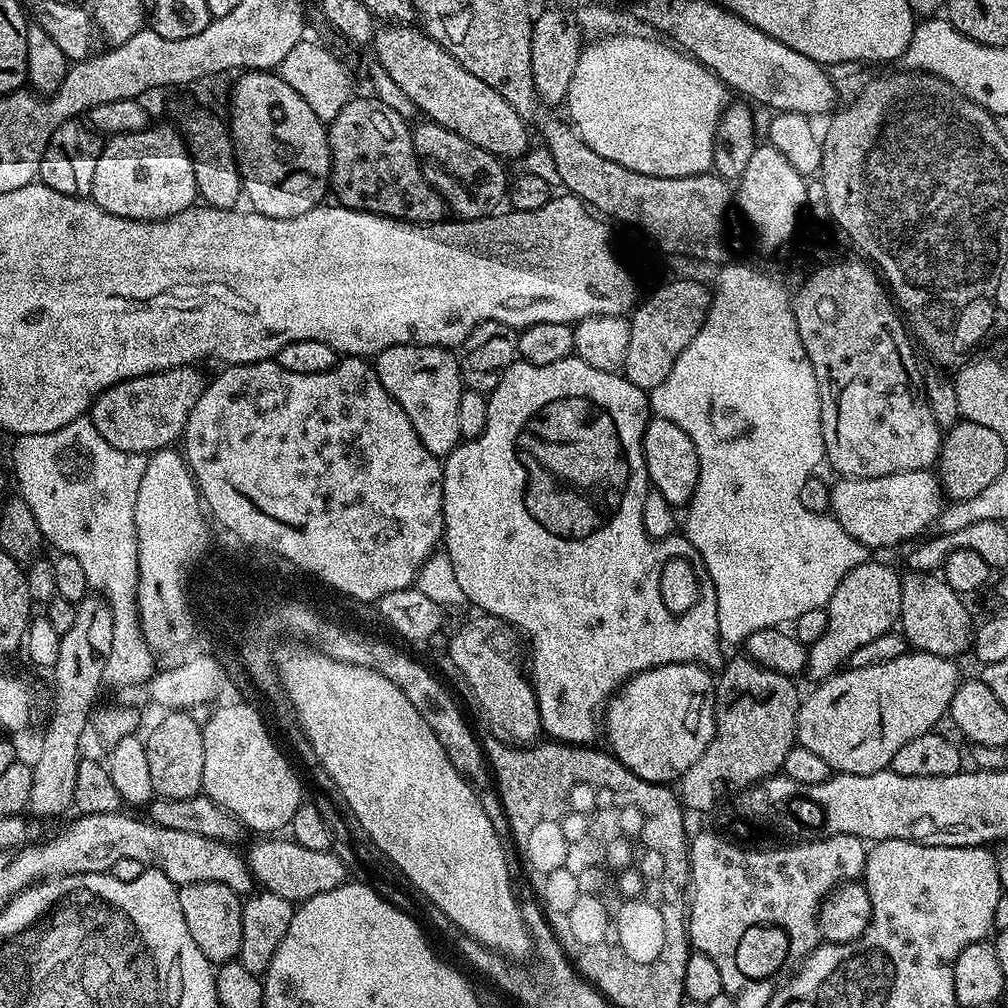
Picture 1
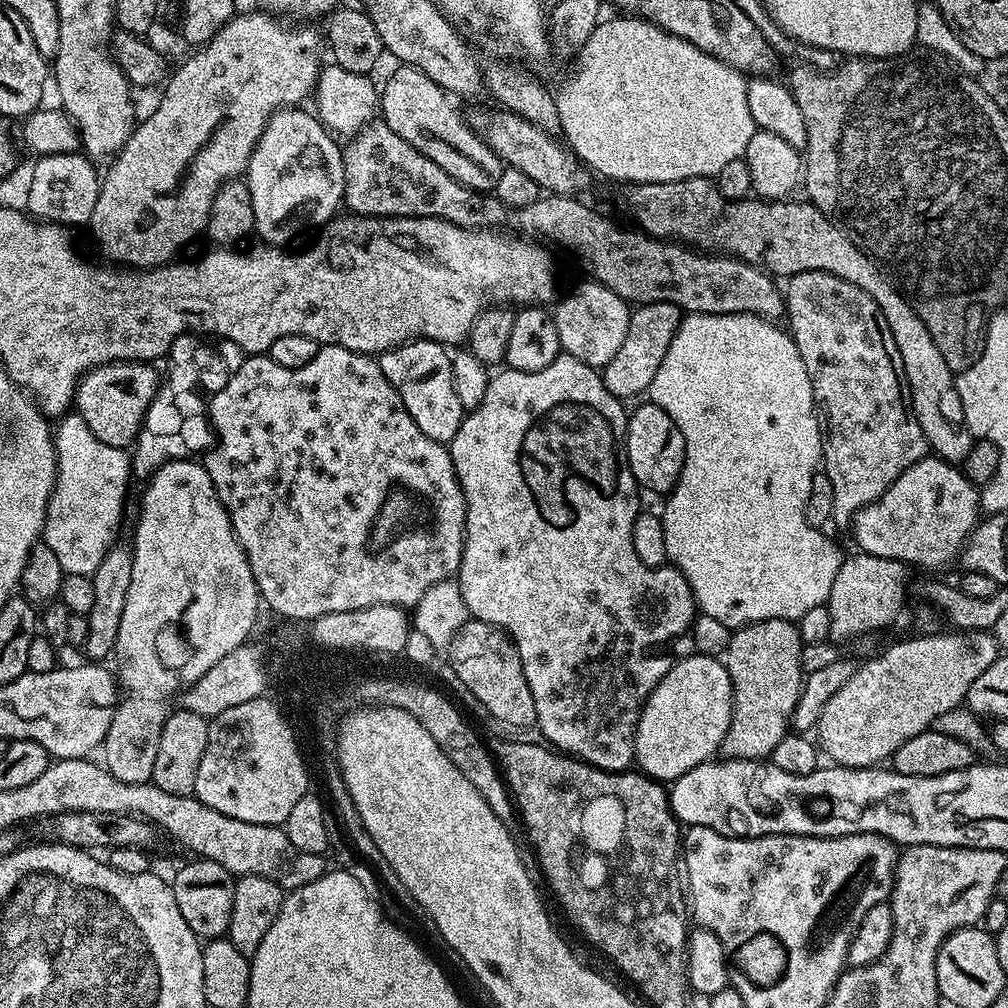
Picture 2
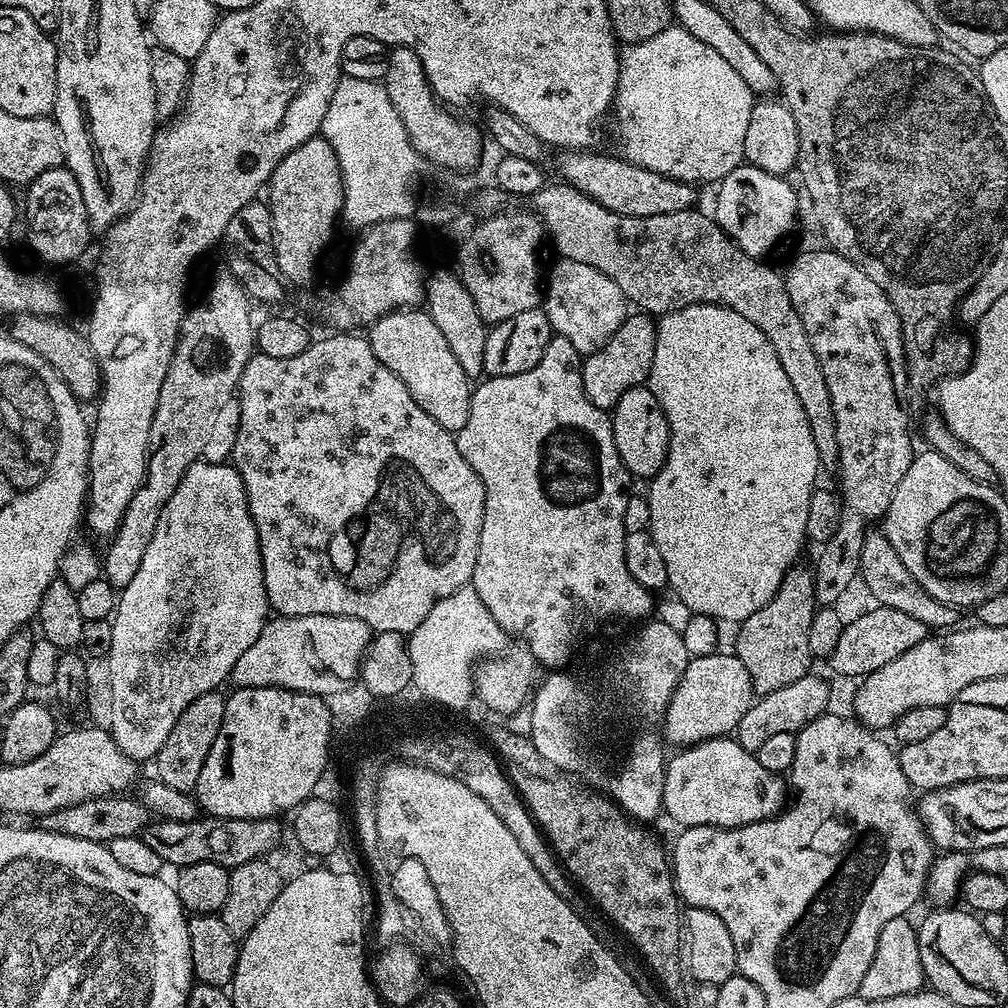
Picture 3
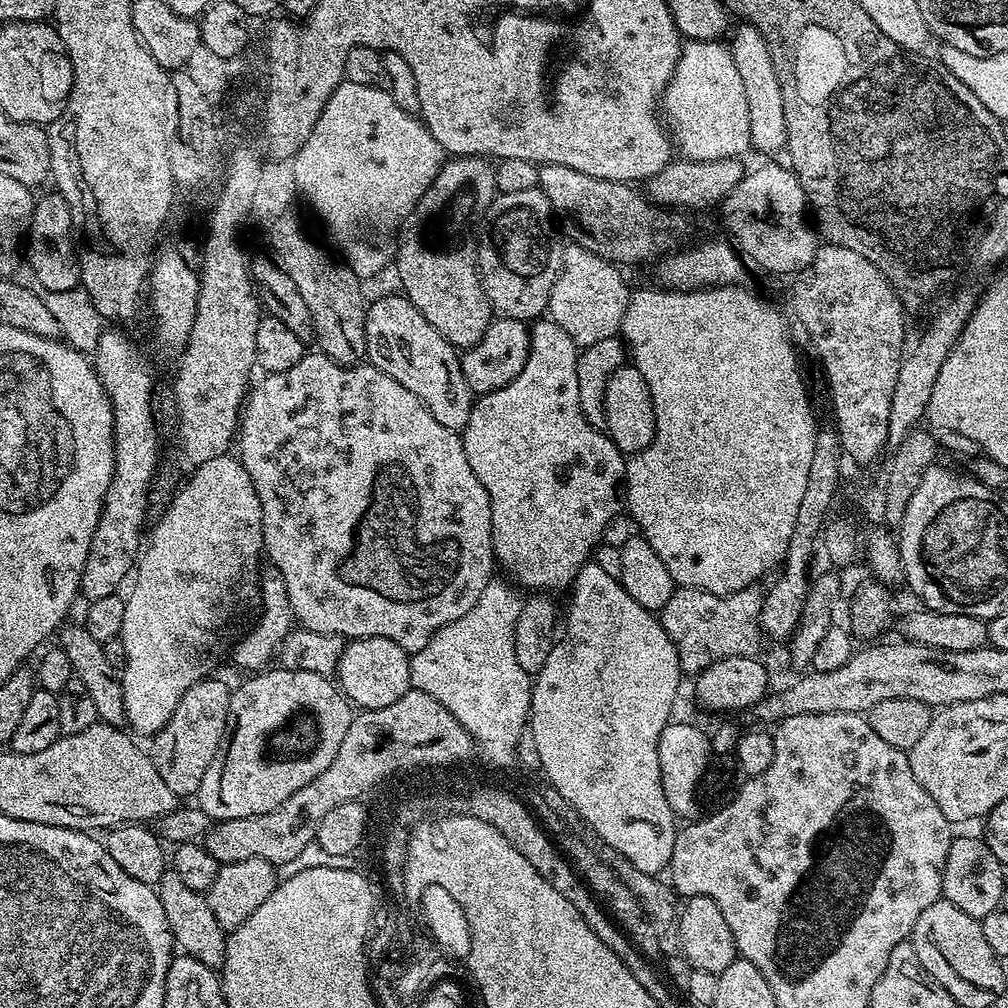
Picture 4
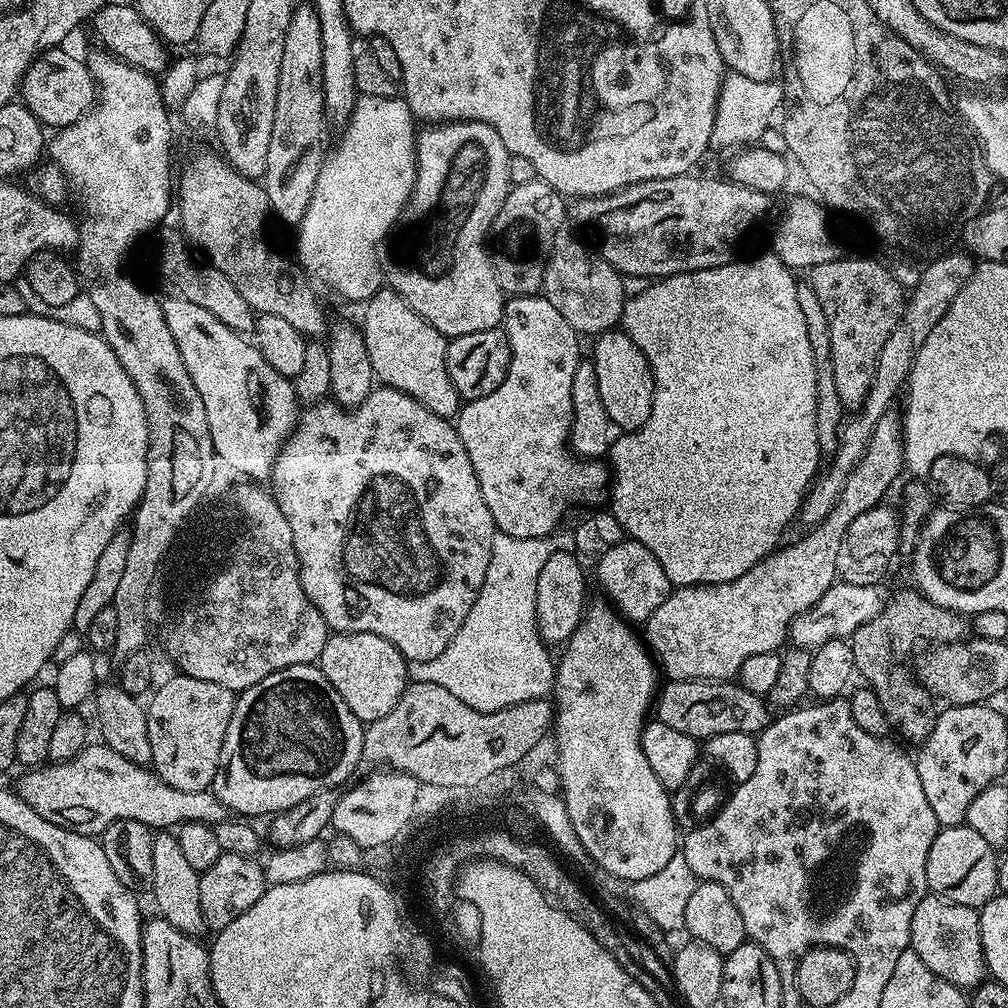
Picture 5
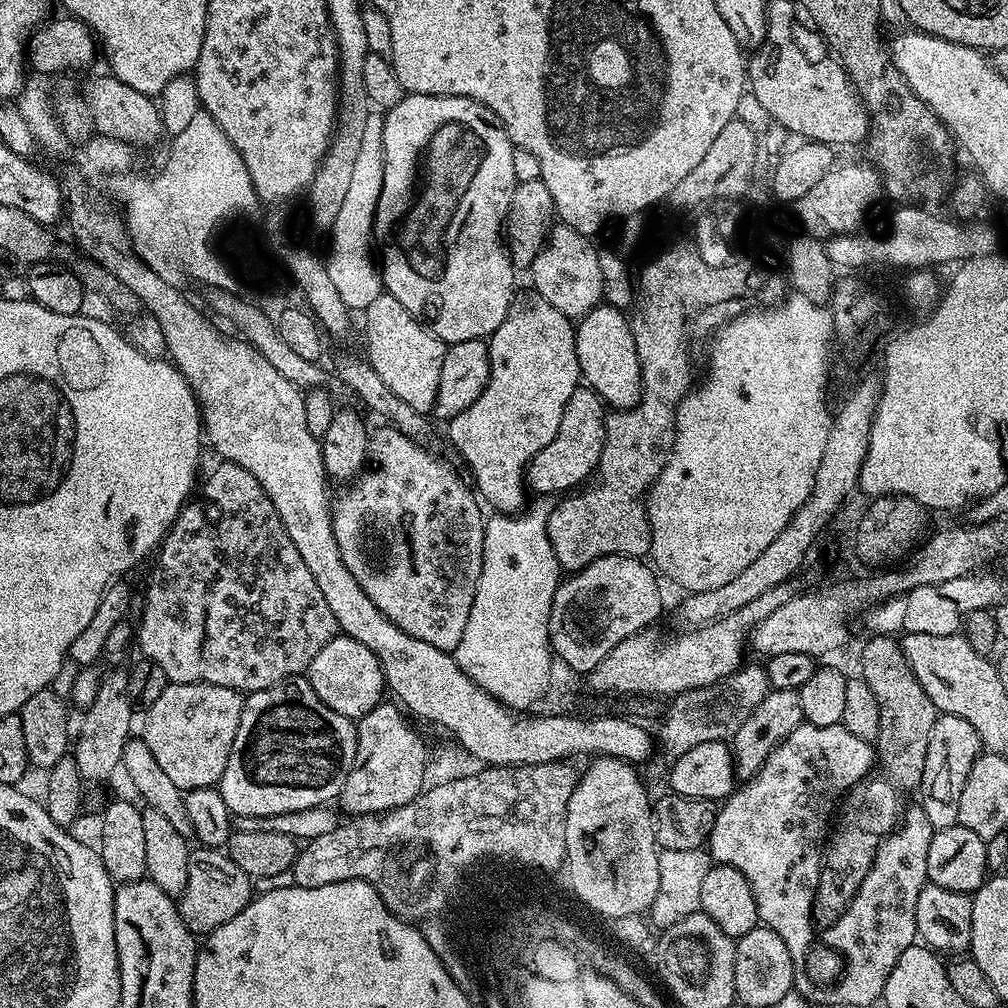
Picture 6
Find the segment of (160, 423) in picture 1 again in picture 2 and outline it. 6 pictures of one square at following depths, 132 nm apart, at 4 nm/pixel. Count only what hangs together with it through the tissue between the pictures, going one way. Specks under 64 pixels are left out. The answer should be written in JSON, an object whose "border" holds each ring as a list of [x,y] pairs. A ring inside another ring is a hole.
{"border":[[[115,360],[91,370],[81,378],[76,387],[74,412],[85,419],[97,439],[112,447],[127,449],[135,445],[144,427],[144,418],[151,408],[162,381],[161,373],[155,372],[148,362]]]}

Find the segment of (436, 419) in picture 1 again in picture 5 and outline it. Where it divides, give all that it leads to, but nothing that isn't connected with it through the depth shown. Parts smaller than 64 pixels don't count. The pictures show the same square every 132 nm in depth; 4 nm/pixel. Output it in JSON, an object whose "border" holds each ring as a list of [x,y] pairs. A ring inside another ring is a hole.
{"border":[[[387,286],[375,292],[363,308],[364,345],[375,379],[381,385],[396,388],[422,402],[426,410],[438,414],[444,420],[452,420],[460,411],[462,401],[458,390],[454,390],[454,382],[450,382],[450,374],[446,374],[446,337]]]}

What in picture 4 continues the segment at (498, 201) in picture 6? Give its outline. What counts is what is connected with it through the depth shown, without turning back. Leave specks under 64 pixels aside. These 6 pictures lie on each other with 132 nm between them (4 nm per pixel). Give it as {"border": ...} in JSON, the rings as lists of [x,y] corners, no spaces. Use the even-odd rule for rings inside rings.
{"border":[[[458,156],[445,159],[440,173],[426,194],[412,208],[412,213],[404,220],[398,232],[398,243],[394,248],[394,268],[400,279],[403,295],[418,306],[418,310],[452,343],[457,350],[473,348],[480,341],[482,334],[492,324],[494,313],[484,293],[480,281],[480,271],[476,269],[474,251],[474,233],[484,219],[485,210],[492,205],[498,193],[496,191],[496,170],[491,159],[482,156]]]}

